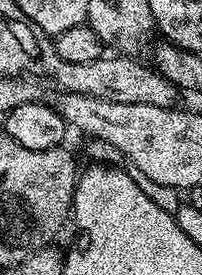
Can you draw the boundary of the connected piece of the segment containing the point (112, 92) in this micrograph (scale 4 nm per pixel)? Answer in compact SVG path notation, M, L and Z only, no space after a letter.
M109 53L95 61L79 61L78 63L61 63L53 71L53 79L61 91L74 91L84 95L94 95L100 99L110 99L116 103L142 103L143 105L159 105L173 107L176 104L178 88L154 69L148 62L140 63L140 58Z

